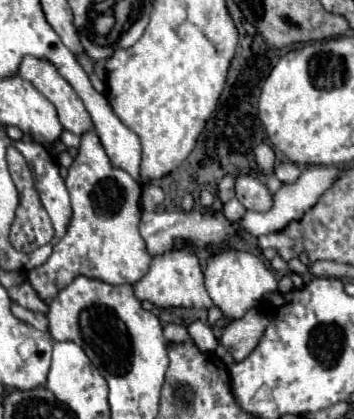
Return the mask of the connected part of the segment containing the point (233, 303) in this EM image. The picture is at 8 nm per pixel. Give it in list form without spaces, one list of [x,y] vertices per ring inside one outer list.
[[[222,251],[214,255],[208,261],[204,277],[206,277],[206,291],[212,303],[222,311],[224,319],[228,321],[242,319],[242,315],[250,307],[256,307],[264,299],[264,295],[278,291],[278,283],[274,275],[266,269],[266,265],[256,255],[248,251]]]

